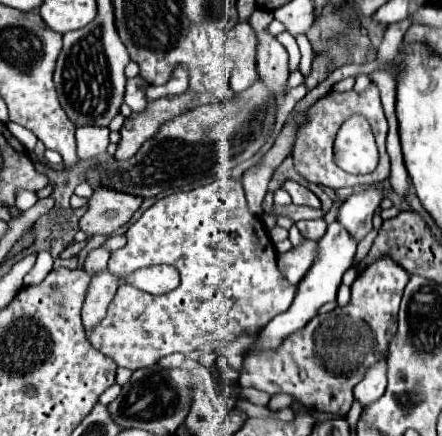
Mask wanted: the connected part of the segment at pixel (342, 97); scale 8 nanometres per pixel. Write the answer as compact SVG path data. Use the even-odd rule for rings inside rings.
M370 84L364 92L334 92L334 96L324 96L314 104L314 112L310 112L310 124L302 128L302 136L298 136L298 148L294 148L294 168L296 172L318 186L330 186L330 188L344 188L344 186L360 186L360 184L378 184L384 182L390 176L390 158L386 149L386 136L388 132L388 123L380 99L380 92L376 84ZM360 112L369 123L375 137L379 152L379 162L372 174L366 176L354 176L344 172L342 168L336 166L332 158L332 146L338 128L342 126L352 114Z

